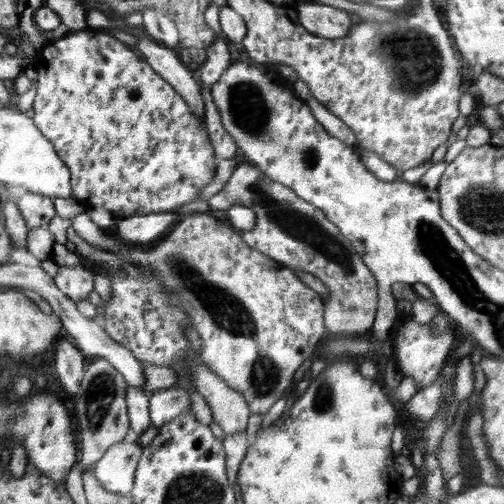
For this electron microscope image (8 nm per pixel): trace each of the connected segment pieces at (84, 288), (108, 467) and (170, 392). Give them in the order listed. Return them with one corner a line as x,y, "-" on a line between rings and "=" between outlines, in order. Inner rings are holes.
82,263
60,266
53,279
55,285
75,303
88,299
88,293
94,288
93,271
84,267
=
130,436
108,448
96,462
93,474
108,492
128,496
134,486
135,470
143,450
=
176,387
155,390
149,395
151,426
160,428
182,413
191,411
190,392

